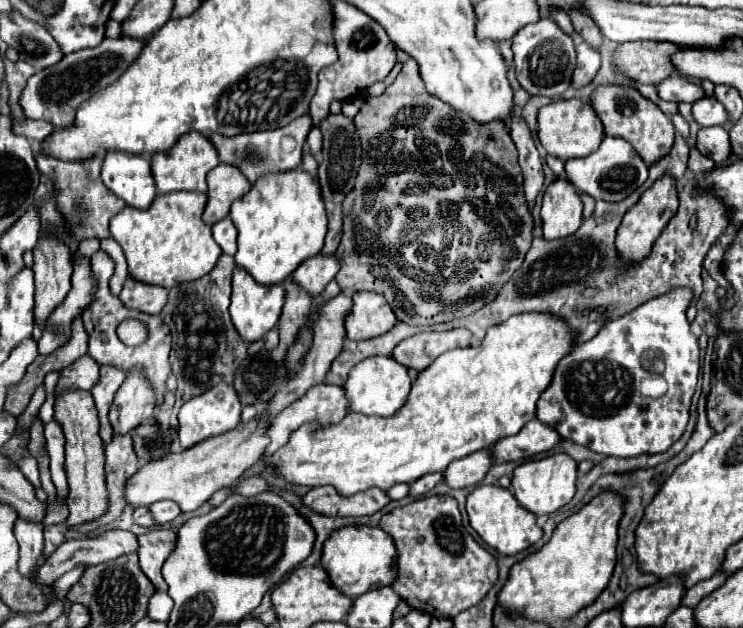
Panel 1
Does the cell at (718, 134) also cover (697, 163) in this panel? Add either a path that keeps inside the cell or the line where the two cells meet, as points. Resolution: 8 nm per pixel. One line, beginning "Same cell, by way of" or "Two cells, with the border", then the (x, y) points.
Two cells, with the border (696, 148), (702, 155), (712, 159), (715, 166)

